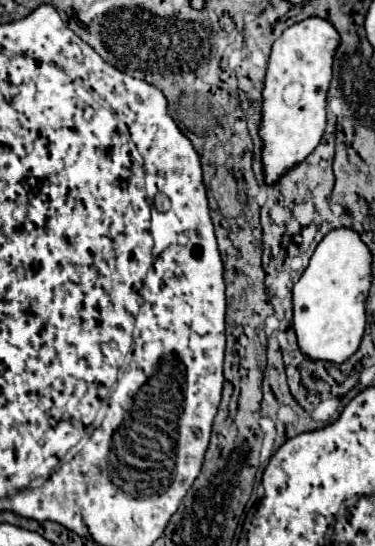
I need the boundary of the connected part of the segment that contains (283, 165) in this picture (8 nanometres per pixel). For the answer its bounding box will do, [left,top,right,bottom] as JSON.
[259,17,339,185]

